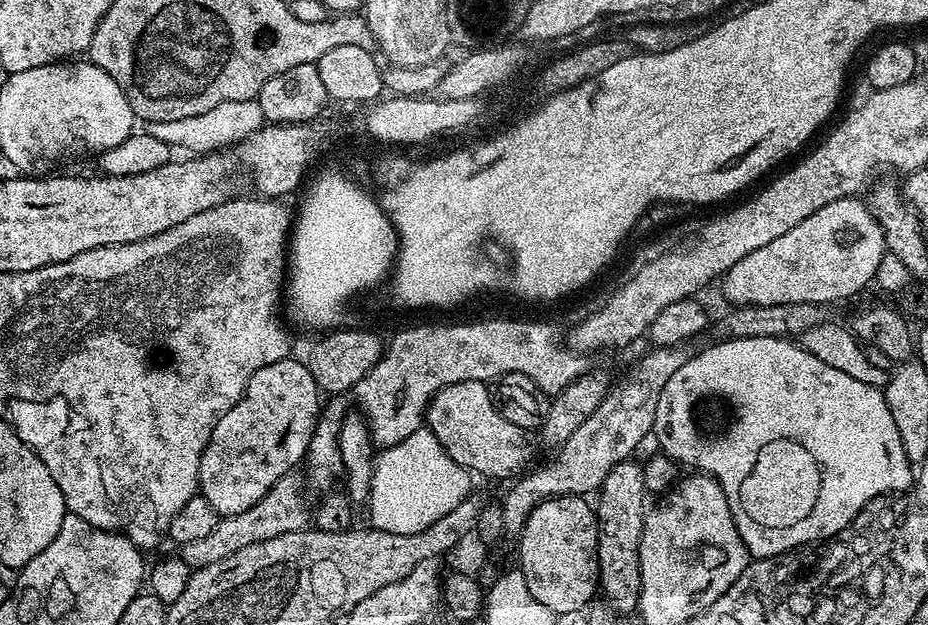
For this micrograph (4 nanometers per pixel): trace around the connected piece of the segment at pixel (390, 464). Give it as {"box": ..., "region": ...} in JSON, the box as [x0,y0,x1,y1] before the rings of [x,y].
{"box":[366,427,473,534],"region":[[[428,427],[414,430],[414,434],[410,434],[410,438],[383,449],[375,457],[372,485],[366,501],[368,516],[372,519],[369,520],[371,527],[390,534],[418,534],[434,522],[438,522],[444,514],[450,514],[468,497],[471,489],[468,487],[472,484],[471,479],[473,480],[473,477],[468,469],[458,466],[458,462],[454,462],[454,458],[450,458],[450,454],[446,454],[446,450],[442,450],[442,442],[438,442],[438,438],[434,438],[434,434]]]}

